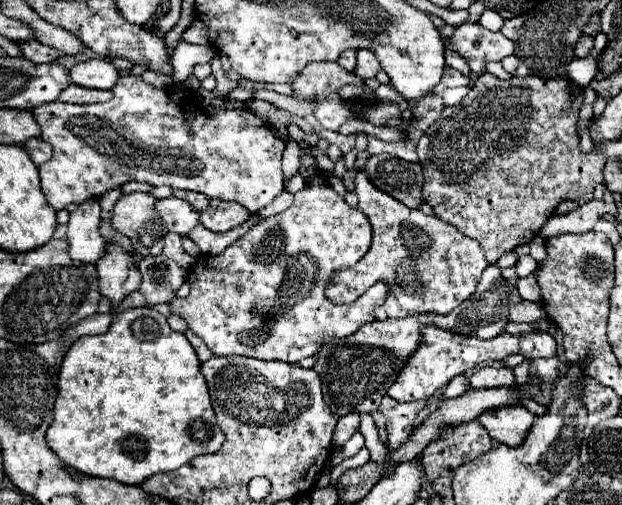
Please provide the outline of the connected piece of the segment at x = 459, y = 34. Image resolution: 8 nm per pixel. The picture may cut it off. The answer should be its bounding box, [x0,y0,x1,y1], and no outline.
[450,23,514,63]

